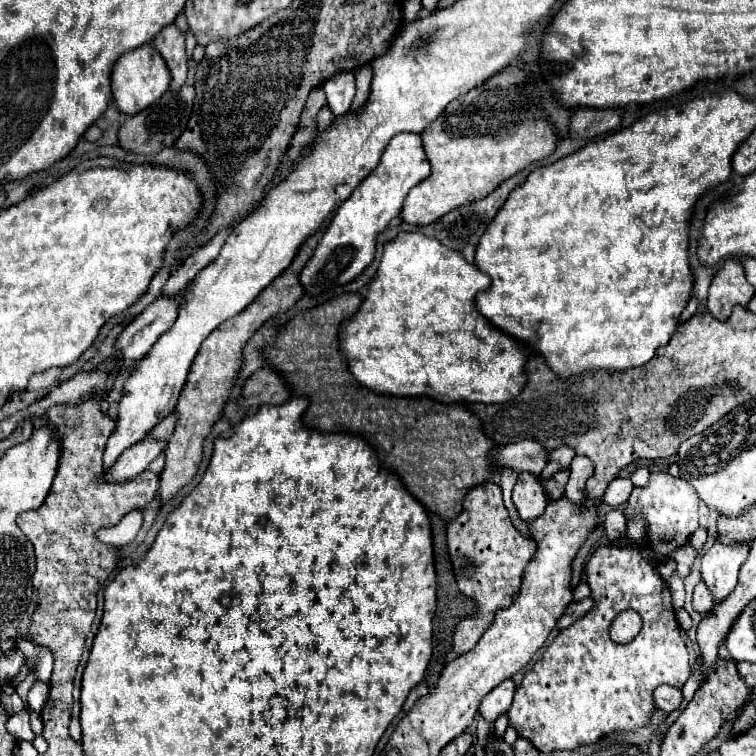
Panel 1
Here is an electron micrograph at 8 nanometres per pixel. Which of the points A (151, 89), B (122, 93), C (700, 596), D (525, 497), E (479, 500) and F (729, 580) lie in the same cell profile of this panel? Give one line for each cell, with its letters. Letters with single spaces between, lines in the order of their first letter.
A B
C
D
E
F

